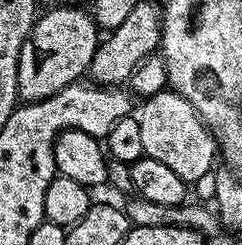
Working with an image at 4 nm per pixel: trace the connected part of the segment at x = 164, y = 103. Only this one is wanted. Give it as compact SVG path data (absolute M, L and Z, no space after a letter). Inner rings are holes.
M170 89L146 96L144 103L147 104L137 111L144 155L153 157L153 161L163 162L189 185L195 185L198 179L205 178L207 174L208 178L216 166L215 159L217 163L217 144L214 134L207 130L193 105Z

